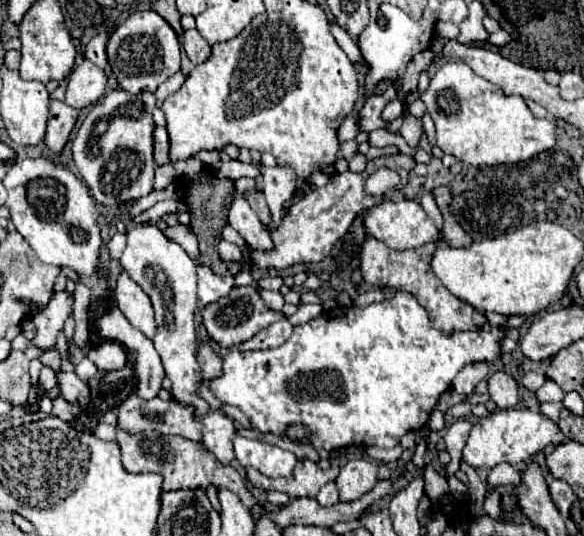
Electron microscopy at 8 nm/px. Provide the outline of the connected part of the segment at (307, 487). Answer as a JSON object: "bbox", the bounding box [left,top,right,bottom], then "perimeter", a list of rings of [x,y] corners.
{"bbox":[269,460,339,498],"perimeter":[[[299,460],[291,478],[271,478],[269,488],[285,492],[291,498],[303,498],[303,496],[315,498],[317,492],[321,490],[321,486],[334,481],[339,472],[338,466],[332,466],[323,471],[317,466],[317,462]]]}

